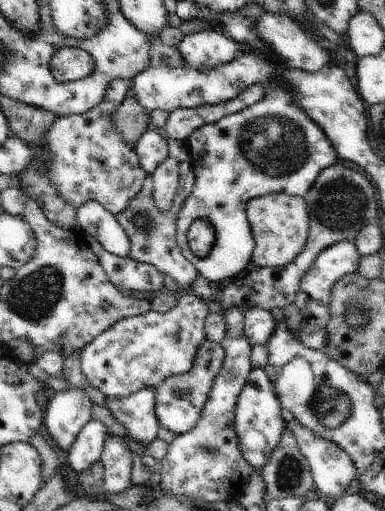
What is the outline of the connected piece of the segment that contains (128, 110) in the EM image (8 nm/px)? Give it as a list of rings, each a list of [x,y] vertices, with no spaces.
[[[129,80],[126,97],[112,117],[115,126],[123,135],[123,140],[131,146],[135,146],[141,135],[147,130],[150,114],[137,100],[131,80]]]

